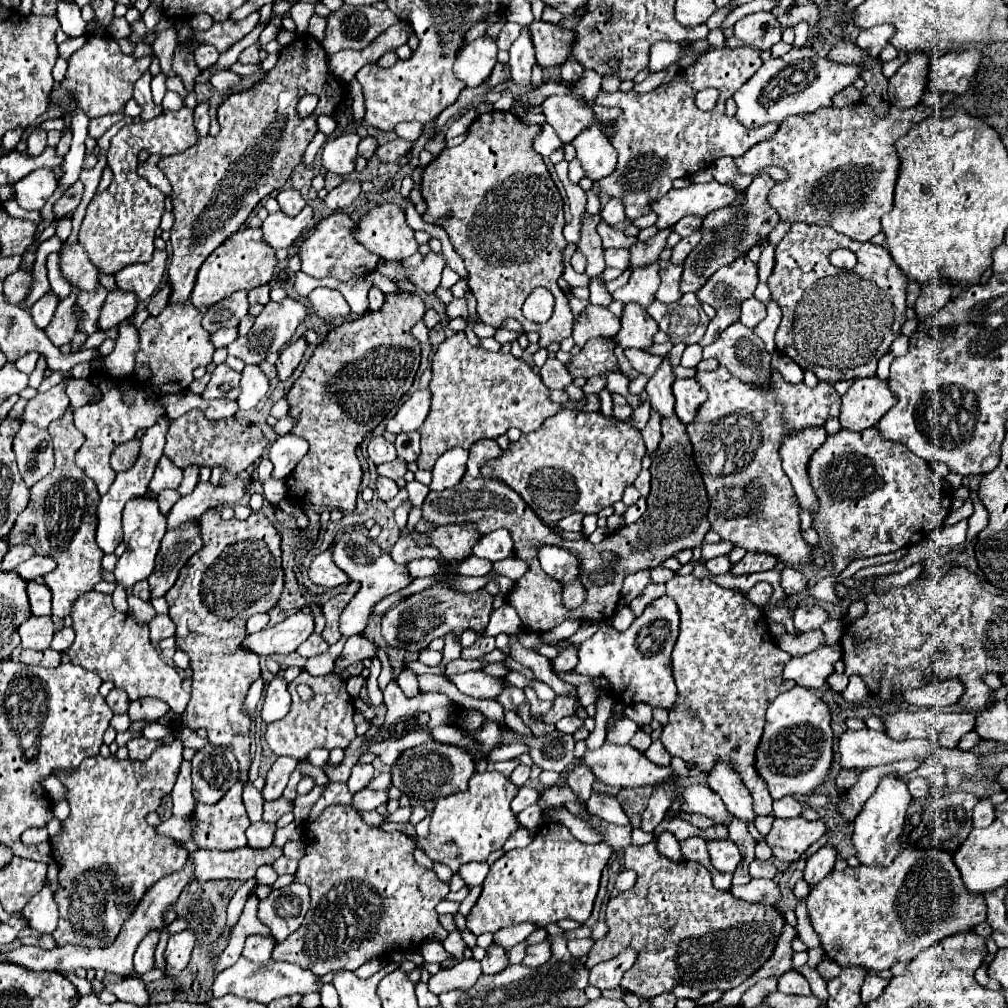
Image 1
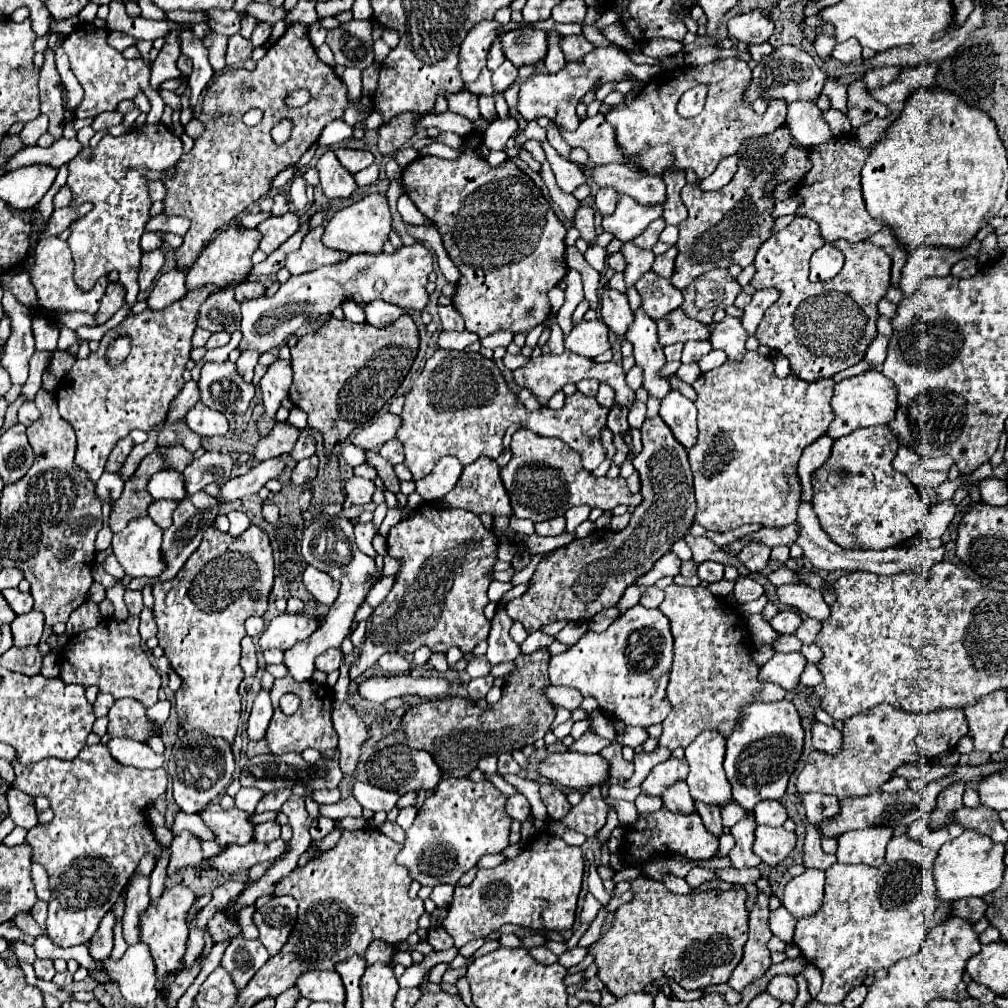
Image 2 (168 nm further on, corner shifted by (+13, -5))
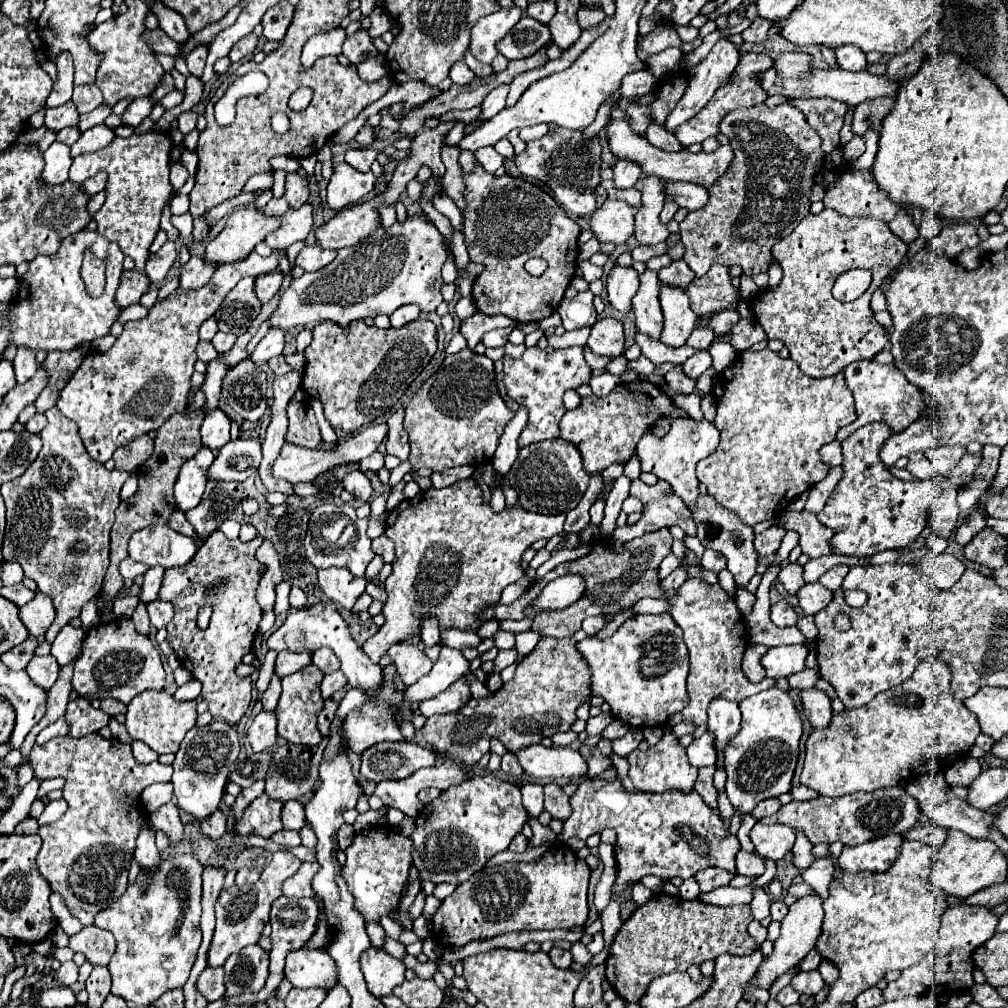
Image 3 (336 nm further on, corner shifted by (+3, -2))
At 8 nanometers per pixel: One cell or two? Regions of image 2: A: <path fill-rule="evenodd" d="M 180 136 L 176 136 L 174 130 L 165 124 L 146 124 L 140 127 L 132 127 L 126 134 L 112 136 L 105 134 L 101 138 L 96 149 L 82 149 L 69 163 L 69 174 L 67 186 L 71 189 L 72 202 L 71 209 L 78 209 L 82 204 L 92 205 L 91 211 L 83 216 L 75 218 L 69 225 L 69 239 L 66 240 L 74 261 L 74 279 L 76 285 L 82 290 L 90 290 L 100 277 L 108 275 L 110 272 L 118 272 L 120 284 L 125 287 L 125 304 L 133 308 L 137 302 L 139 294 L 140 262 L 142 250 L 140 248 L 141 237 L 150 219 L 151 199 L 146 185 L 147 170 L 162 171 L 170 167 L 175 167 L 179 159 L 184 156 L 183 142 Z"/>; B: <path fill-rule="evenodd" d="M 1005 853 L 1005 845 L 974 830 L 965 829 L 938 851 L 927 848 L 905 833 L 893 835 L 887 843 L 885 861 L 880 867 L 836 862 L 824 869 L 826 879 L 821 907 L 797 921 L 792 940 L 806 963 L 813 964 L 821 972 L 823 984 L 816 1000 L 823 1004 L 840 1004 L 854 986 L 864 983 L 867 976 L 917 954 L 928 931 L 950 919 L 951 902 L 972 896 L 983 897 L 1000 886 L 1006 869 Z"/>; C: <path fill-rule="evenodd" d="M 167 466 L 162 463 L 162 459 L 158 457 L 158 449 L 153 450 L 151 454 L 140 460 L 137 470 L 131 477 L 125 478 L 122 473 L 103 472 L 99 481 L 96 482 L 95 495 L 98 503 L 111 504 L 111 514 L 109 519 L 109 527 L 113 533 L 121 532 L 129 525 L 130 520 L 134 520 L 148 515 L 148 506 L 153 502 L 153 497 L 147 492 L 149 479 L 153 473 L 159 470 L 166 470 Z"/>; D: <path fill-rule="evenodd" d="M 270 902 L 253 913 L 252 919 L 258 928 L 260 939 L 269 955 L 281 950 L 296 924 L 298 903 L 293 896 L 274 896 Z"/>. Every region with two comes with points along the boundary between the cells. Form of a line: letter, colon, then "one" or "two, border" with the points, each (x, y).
A: one
B: two, border (938, 851), (933, 863), (935, 893), (945, 902), (950, 902)
C: two, border (126, 478), (120, 497), (111, 504)
D: one

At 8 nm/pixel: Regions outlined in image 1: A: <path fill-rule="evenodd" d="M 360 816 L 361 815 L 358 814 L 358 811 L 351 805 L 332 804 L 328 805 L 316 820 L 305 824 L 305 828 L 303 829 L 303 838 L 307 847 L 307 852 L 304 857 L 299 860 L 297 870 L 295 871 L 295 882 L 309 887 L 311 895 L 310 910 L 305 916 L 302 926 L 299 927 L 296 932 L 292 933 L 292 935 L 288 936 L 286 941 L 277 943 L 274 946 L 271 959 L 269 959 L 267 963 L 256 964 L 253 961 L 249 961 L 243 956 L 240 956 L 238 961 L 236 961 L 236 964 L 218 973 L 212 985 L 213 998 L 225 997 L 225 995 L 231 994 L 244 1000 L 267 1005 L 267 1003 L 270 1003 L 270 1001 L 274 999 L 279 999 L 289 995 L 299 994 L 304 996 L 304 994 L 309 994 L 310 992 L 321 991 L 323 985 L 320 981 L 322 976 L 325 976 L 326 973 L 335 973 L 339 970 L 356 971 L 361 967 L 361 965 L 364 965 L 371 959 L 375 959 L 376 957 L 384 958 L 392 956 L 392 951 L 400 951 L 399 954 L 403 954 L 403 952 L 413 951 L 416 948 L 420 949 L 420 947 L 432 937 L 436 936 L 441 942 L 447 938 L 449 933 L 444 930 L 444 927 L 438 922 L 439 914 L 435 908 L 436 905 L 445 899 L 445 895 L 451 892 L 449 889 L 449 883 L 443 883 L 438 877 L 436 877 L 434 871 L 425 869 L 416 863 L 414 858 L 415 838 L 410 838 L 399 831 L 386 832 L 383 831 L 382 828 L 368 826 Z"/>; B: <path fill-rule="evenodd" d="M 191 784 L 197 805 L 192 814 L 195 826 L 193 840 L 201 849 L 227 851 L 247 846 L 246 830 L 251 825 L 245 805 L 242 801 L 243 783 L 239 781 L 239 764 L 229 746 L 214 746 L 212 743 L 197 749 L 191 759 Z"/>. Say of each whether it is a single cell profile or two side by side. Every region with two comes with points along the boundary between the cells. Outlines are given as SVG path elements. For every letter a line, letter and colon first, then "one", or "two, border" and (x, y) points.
A: two, border (271, 959), (295, 963), (311, 970), (320, 978)
B: two, border (238, 781), (213, 804), (197, 804)

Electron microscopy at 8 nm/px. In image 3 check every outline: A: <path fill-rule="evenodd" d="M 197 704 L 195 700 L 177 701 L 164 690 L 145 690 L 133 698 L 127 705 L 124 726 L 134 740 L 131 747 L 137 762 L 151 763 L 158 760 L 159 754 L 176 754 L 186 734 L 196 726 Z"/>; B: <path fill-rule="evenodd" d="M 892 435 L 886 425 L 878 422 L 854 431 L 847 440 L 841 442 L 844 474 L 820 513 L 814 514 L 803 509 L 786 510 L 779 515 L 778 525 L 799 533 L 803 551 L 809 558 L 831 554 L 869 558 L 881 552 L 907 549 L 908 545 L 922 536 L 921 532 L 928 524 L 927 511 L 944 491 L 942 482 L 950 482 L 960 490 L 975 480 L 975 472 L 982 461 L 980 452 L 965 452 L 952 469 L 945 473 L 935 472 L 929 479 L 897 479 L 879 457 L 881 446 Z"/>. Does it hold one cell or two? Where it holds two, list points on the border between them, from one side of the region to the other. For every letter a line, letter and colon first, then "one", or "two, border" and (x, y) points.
A: two, border (134, 740), (145, 742), (158, 754)
B: two, border (817, 514), (818, 520), (834, 533), (829, 539), (832, 553)

